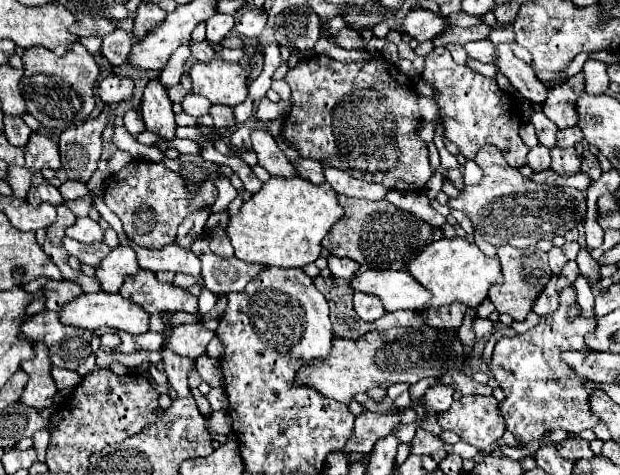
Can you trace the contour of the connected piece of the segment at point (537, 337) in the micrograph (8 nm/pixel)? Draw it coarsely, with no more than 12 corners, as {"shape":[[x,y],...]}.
{"shape":[[560,308],[500,338],[488,362],[506,392],[506,430],[522,444],[546,428],[598,424],[580,378],[560,360],[586,350],[590,318]]}

